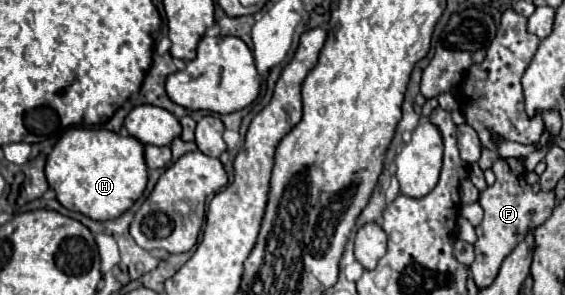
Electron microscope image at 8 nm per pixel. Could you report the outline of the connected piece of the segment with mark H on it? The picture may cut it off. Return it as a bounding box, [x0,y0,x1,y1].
[45,127,147,221]

